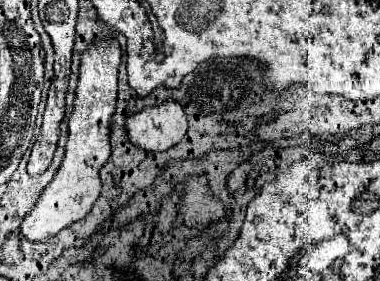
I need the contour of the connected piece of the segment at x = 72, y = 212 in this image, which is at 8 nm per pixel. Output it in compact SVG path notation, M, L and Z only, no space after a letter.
M116 39L94 41L80 61L80 77L74 97L72 115L68 119L68 141L62 163L54 179L44 187L32 211L22 219L20 237L30 243L42 243L60 229L80 221L94 205L100 195L102 181L100 169L110 157L110 117L116 109L118 93L118 65L120 65L120 43Z

